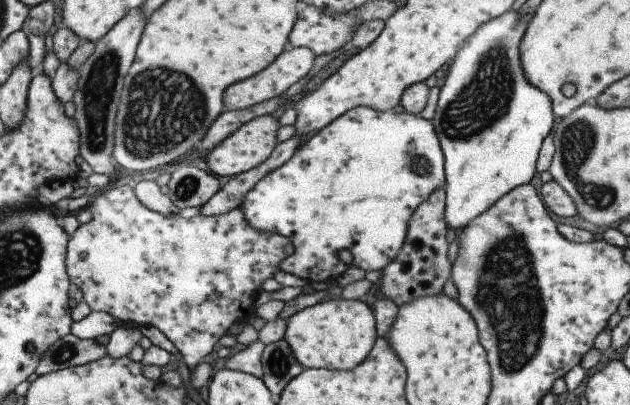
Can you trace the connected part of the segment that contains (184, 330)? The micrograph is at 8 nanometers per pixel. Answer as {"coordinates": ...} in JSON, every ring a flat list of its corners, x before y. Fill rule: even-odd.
{"coordinates":[[128,185,114,187,114,189,108,188,88,205,92,206,91,220,88,223,79,224,78,229,73,233,72,239,69,241,67,257,67,269,69,270,70,279,73,285,82,292,83,302,90,307,91,311,110,314,116,323,122,323,126,327,136,327,137,329,151,325,156,327,176,347,189,371,193,370,195,365,202,361,204,355,212,351,214,343,226,333,232,323,235,321,248,321,249,316,255,313,254,293,261,289,260,285,265,279,272,278,274,273,278,271,278,264,294,252,290,237,280,236,279,233,274,232,259,232,251,228,239,207,217,216,197,214,189,219,182,218,177,214,163,216,146,209,146,206,141,204,136,193,134,193,134,189]]}

